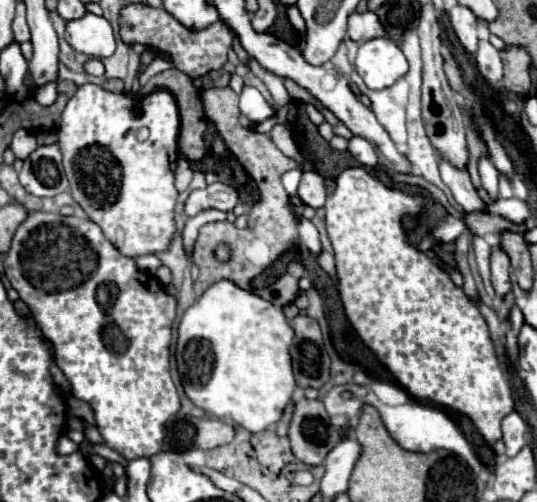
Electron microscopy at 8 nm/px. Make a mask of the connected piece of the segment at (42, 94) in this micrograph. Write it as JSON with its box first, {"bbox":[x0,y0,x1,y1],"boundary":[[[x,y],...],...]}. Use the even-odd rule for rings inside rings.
{"bbox":[35,83,57,105],"boundary":[[[45,83],[45,87],[39,87],[35,91],[35,99],[39,105],[51,105],[57,97],[57,83]]]}

